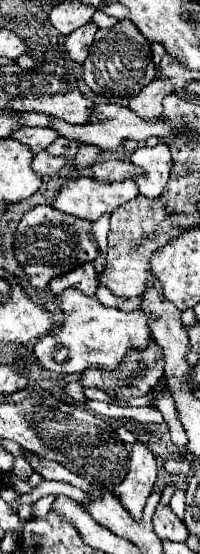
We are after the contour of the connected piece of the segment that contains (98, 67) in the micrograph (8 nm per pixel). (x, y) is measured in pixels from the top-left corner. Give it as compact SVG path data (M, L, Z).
M122 20L112 28L96 32L90 56L84 64L84 80L92 92L106 96L136 96L154 78L156 66L152 62L150 42L138 32L132 20Z

